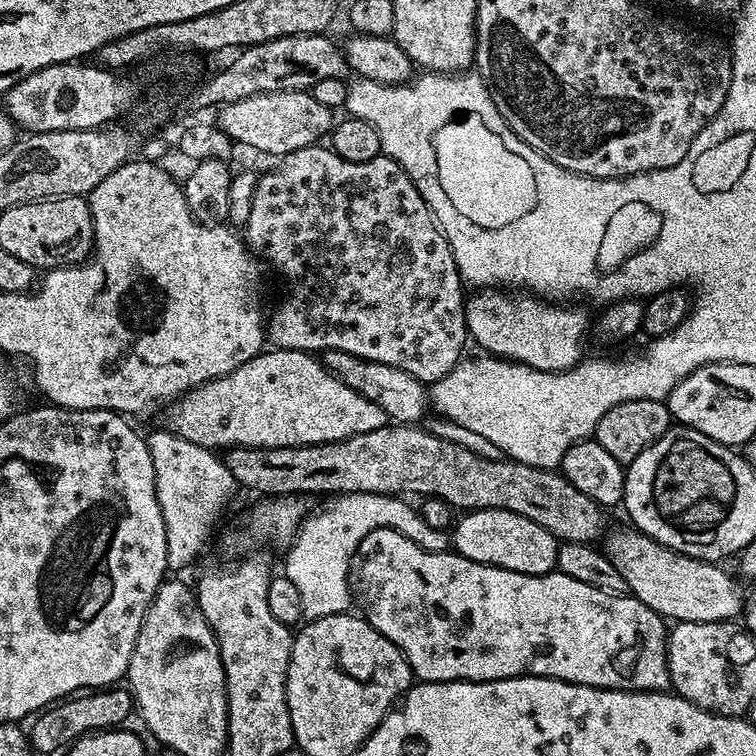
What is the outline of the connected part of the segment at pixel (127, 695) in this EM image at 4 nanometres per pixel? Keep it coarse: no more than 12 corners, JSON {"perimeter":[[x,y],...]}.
{"perimeter":[[112,686],[43,709],[28,728],[35,753],[119,727],[131,691]]}

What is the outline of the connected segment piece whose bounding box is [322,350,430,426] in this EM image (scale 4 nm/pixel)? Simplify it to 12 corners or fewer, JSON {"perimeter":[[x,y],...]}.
{"perimeter":[[346,350],[322,363],[389,421],[416,426],[429,389],[414,374]]}

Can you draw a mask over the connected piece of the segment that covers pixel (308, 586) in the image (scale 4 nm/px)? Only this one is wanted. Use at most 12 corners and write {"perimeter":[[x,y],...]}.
{"perimeter":[[346,492],[305,515],[282,574],[305,621],[341,615],[352,555],[370,530],[427,552],[444,532],[407,499]]}

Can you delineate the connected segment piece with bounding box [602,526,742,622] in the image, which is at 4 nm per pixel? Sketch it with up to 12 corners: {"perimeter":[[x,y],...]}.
{"perimeter":[[627,527],[602,548],[668,622],[732,622],[742,592],[719,563]]}

